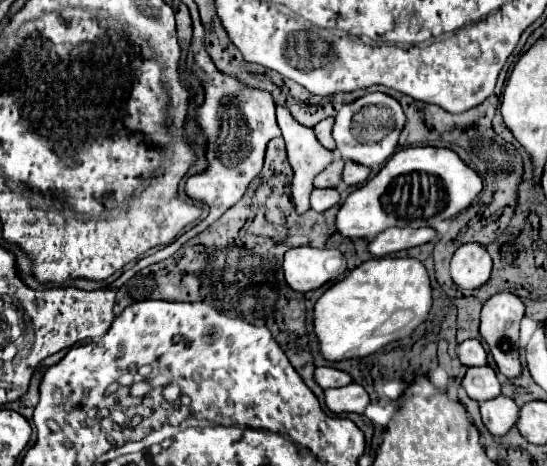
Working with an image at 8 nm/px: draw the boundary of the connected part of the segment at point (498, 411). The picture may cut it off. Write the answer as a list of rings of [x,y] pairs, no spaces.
[[[494,397],[480,405],[482,421],[490,435],[502,437],[506,435],[518,421],[518,405],[510,397]]]

